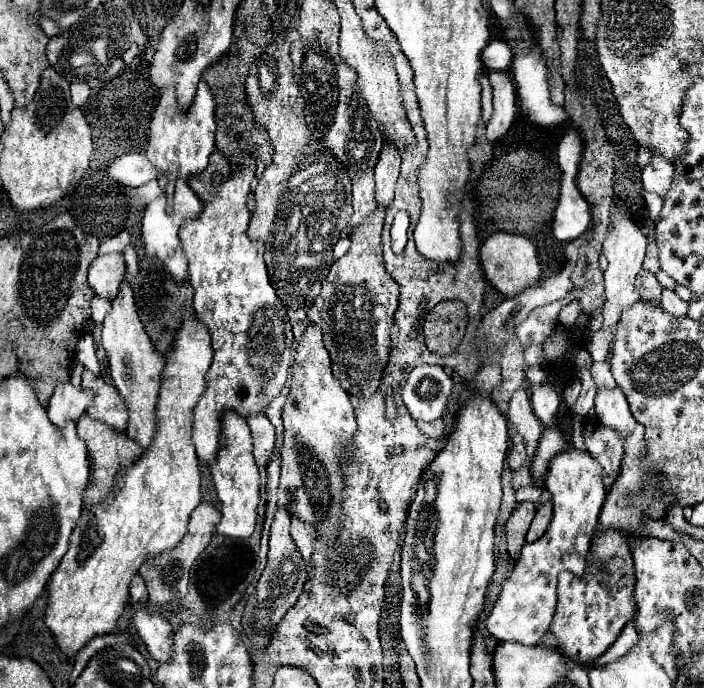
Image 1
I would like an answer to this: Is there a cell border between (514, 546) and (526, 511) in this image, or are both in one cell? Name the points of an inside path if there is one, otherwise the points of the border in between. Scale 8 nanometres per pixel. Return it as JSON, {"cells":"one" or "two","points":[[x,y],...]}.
{"cells":"one","points":[[514,527]]}

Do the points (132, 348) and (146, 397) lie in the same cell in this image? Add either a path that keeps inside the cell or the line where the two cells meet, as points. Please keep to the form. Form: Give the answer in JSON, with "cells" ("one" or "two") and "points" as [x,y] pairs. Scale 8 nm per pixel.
{"cells":"one","points":[[138,372]]}

